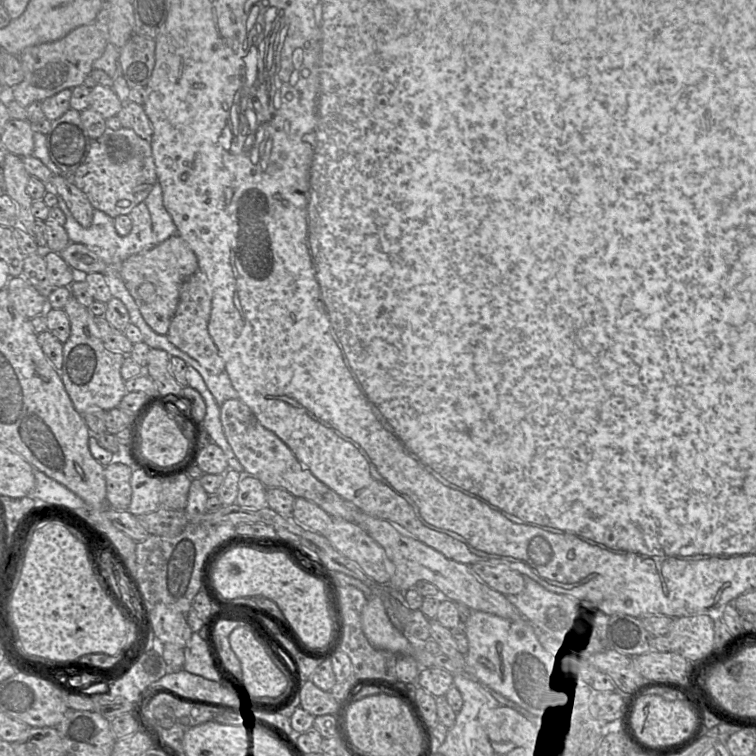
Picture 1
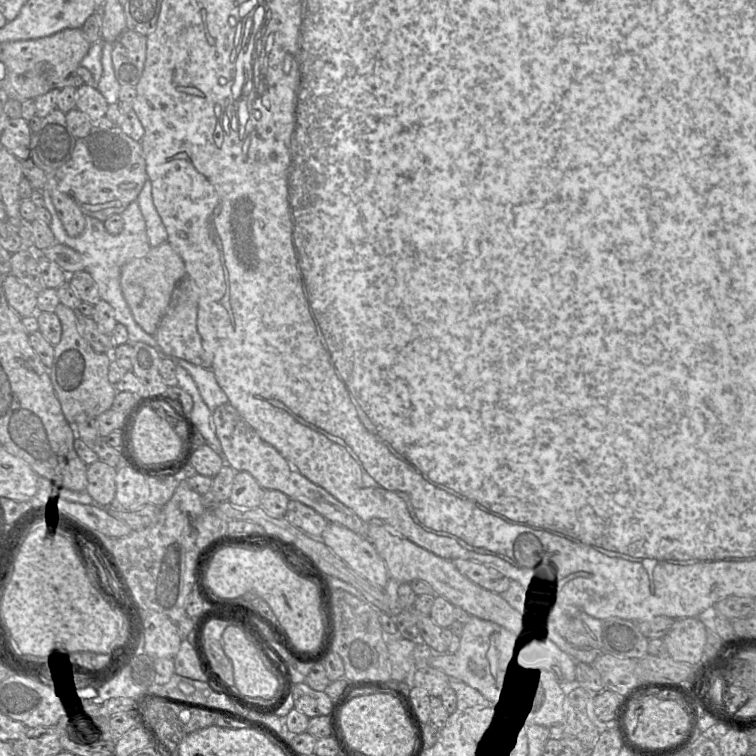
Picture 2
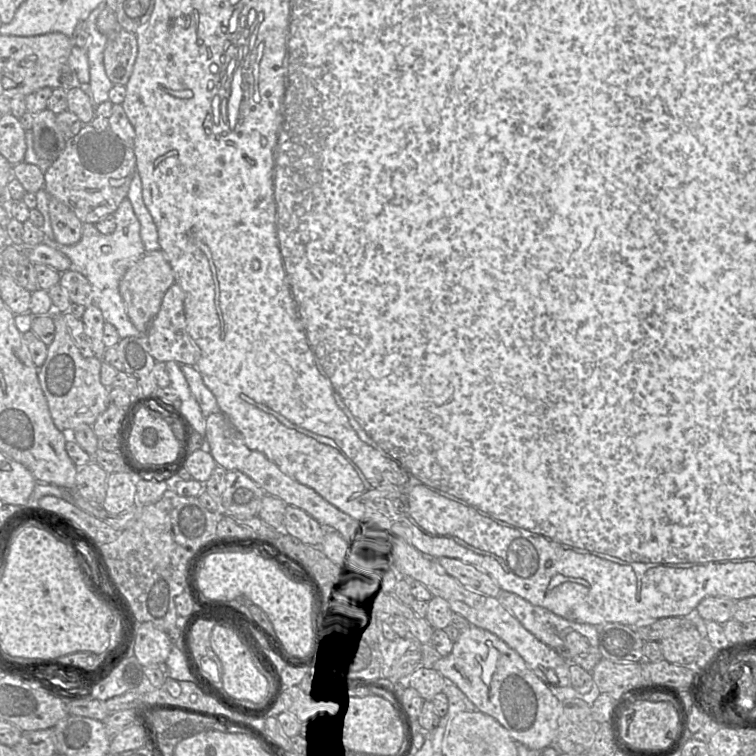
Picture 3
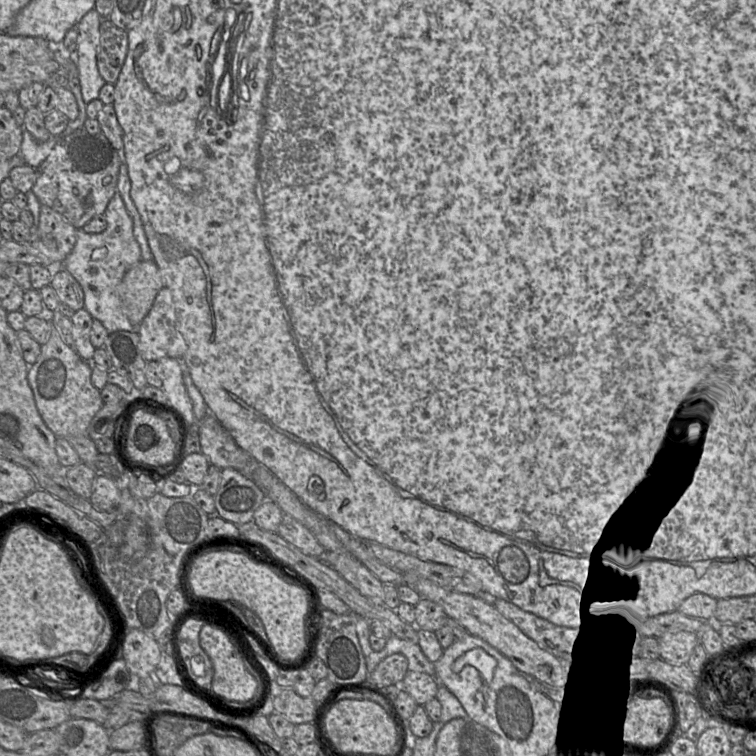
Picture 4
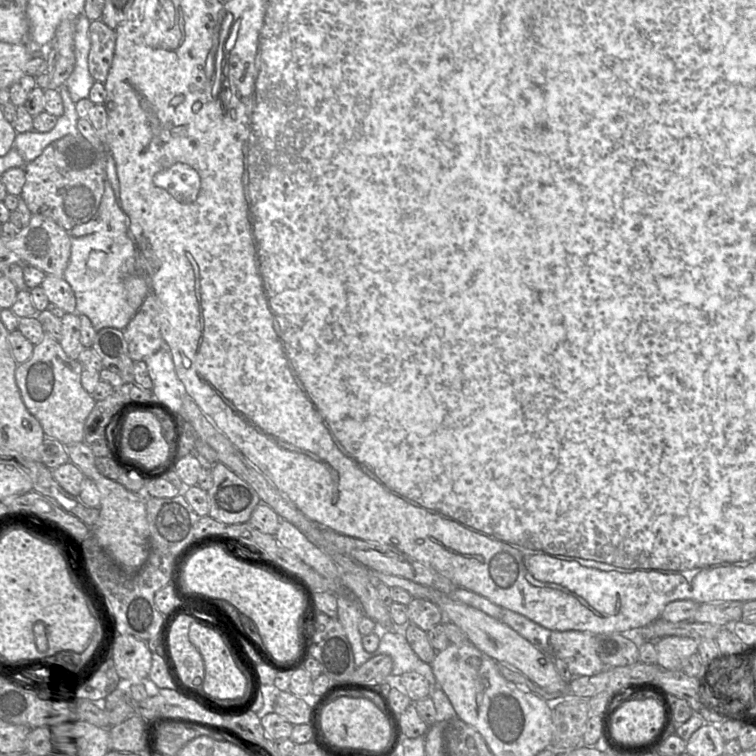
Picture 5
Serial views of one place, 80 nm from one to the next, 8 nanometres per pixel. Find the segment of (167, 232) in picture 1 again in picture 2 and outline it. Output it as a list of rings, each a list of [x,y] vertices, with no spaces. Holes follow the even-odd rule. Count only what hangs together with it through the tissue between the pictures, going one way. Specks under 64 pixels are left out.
[[[149,180],[144,184],[136,202],[145,220],[147,238],[151,248],[166,242],[168,239],[167,230],[153,203],[151,182]]]

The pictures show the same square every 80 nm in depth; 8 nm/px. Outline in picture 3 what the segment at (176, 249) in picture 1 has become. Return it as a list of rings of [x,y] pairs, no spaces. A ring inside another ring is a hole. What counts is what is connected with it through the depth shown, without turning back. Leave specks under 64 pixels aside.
[[[160,249],[147,252],[131,265],[123,275],[119,291],[130,320],[141,333],[147,333],[152,320],[160,309],[165,293],[174,283],[174,272],[165,254]]]

